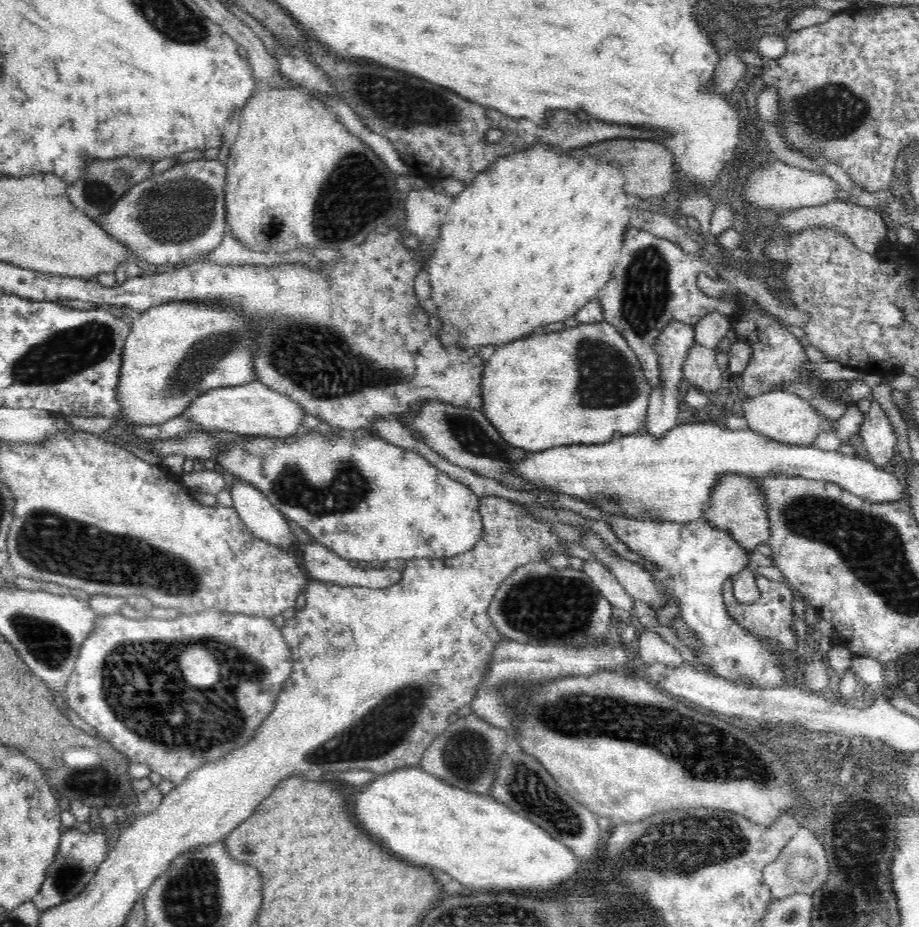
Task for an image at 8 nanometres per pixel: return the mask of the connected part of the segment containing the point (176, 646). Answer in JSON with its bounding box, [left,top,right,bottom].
[65,610,292,786]

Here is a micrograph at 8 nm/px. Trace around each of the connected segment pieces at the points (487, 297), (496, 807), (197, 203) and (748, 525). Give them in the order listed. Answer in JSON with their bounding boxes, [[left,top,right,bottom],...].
[[425,144,632,352],[352,767,582,892],[96,160,227,265],[704,473,770,553]]

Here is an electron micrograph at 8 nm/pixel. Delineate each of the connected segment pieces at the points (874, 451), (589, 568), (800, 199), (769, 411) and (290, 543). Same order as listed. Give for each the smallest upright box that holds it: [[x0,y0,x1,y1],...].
[[859,401,898,467],[581,560,634,612],[741,162,841,213],[742,390,825,445],[231,479,298,551]]

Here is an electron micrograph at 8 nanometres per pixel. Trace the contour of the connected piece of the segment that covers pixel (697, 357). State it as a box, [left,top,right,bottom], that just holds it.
[683,342,722,392]

